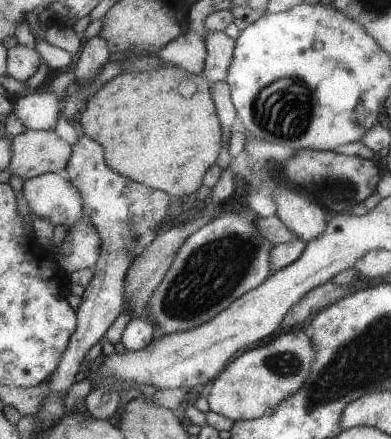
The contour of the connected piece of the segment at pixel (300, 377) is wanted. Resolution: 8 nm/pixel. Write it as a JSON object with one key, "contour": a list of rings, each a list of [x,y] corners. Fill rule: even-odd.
{"contour":[[[283,331],[265,345],[249,349],[235,357],[210,382],[206,401],[209,410],[234,420],[254,420],[270,413],[285,397],[291,397],[307,381],[315,349],[311,347],[308,331]]]}

